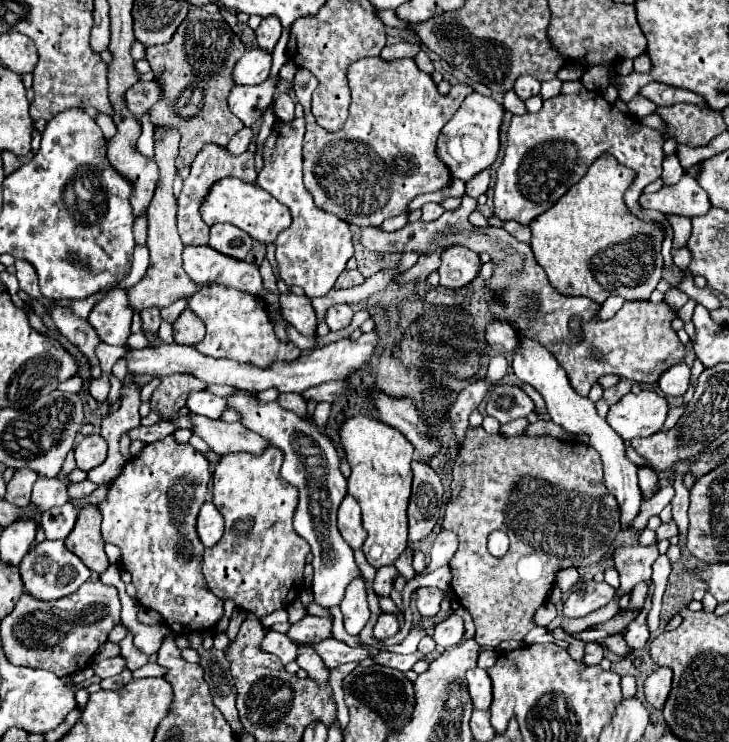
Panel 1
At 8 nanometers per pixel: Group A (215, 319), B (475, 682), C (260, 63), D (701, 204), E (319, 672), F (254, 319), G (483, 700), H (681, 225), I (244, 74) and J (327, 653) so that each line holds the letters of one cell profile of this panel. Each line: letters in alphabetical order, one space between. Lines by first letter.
A F
B G
C I
D
E
H
J

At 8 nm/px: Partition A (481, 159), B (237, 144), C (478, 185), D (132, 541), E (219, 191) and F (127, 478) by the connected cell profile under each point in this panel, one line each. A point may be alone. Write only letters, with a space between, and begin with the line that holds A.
A
B
C
D F
E

